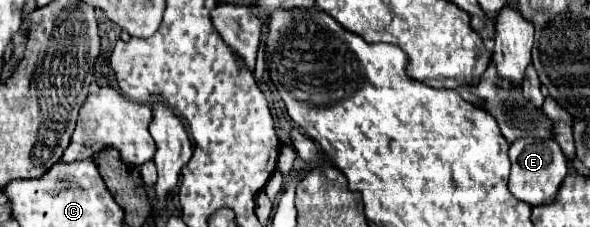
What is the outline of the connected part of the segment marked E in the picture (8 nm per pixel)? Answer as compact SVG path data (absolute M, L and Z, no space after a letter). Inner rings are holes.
M518 139L516 143L510 145L510 161L512 161L512 171L510 171L510 179L508 179L510 193L516 199L520 199L532 207L552 201L568 173L566 157L564 157L560 145L552 139L548 139L548 141Z

